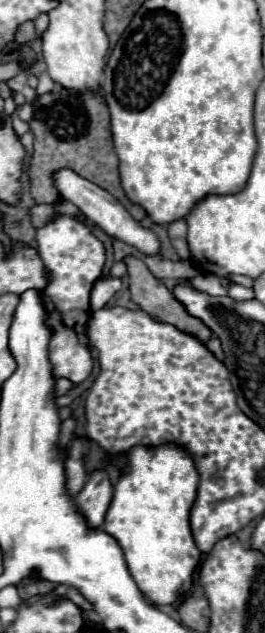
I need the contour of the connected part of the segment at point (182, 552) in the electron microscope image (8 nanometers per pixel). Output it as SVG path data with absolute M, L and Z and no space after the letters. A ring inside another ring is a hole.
M134 446L102 524L102 530L120 544L140 592L158 606L174 604L192 588L192 574L200 562L200 550L190 530L190 508L196 500L196 488L198 472L180 446Z

